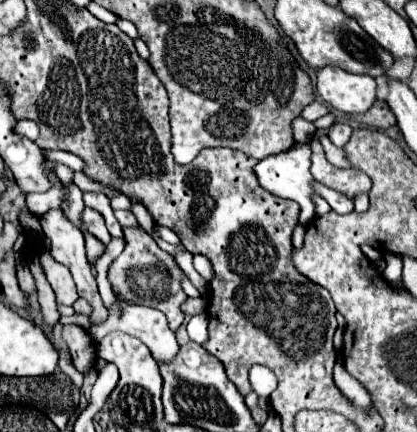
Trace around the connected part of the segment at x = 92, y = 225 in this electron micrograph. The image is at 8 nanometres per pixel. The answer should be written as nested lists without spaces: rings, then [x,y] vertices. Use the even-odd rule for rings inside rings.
[[[86,208],[84,214],[82,214],[82,224],[84,224],[84,228],[86,228],[90,234],[94,234],[94,236],[96,236],[98,240],[102,240],[104,244],[108,244],[108,242],[112,240],[112,236],[108,234],[108,230],[106,230],[106,226],[104,226],[104,218],[102,218],[100,212],[96,212],[96,210],[92,210],[92,208]]]

